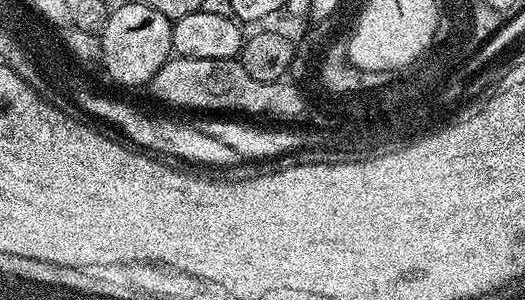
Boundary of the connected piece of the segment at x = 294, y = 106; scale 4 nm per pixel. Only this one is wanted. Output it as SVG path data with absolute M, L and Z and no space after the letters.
M168 58L168 62L156 72L150 90L160 101L177 105L180 109L209 109L212 115L238 115L234 113L257 113L260 117L281 117L288 121L306 109L306 100L299 87L288 79L263 81L252 78L239 60Z

